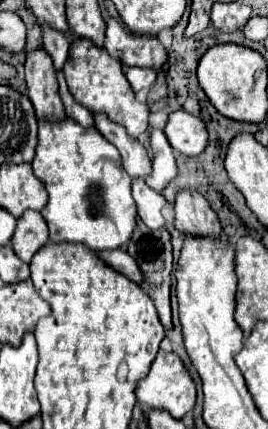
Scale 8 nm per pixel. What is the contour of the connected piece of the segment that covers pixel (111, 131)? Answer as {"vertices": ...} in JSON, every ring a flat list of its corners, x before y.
{"vertices":[[93,115,93,119,95,119,95,127,101,131,101,135,119,149,123,169,131,177,145,179,151,173,151,159,149,159,145,147,137,139,127,135,125,127,111,123,111,119,107,119,107,115]]}

